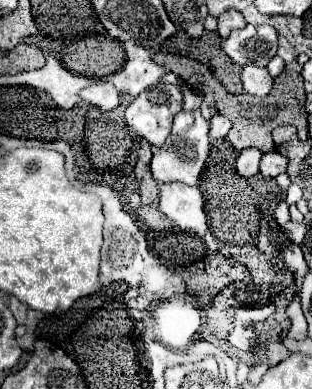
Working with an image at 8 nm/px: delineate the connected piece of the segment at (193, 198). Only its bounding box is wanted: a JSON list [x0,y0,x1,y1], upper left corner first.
[160,183,210,239]

